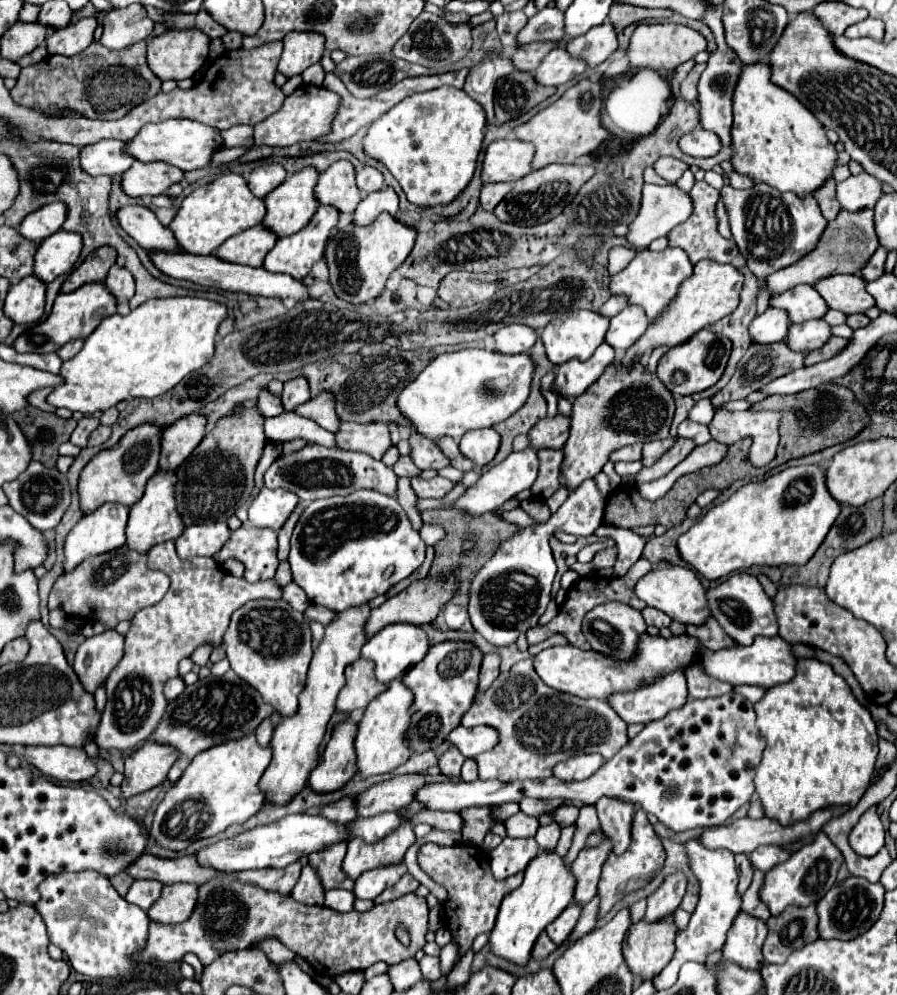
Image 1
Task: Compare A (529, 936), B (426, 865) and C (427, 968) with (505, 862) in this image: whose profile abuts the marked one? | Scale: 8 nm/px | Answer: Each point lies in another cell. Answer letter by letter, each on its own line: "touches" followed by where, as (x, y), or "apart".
A: touches (532, 860)
B: touches (492, 872)
C: apart

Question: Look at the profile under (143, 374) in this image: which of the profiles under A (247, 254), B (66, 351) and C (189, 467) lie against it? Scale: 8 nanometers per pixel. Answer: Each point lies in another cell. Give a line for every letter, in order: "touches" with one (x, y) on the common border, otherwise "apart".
A: apart
B: touches (77, 353)
C: apart

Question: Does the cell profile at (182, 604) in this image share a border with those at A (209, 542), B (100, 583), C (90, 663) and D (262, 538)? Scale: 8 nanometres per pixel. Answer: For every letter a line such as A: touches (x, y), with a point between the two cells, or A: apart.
A: touches (191, 557)
B: touches (166, 590)
C: touches (120, 659)
D: touches (256, 581)

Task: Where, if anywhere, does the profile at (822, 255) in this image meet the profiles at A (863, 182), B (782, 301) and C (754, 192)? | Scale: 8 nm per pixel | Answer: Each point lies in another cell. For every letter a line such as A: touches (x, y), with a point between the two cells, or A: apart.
A: touches (858, 210)
B: touches (792, 287)
C: touches (800, 258)

